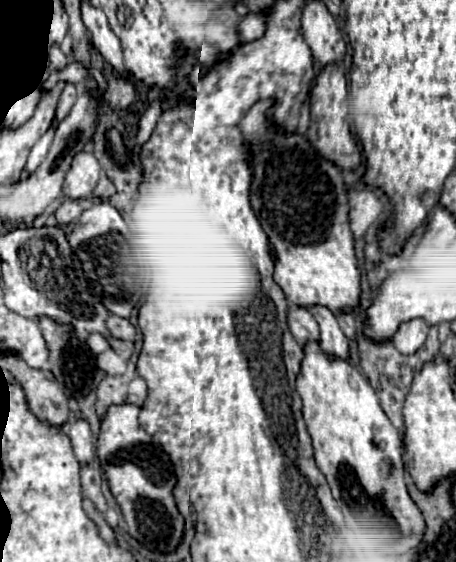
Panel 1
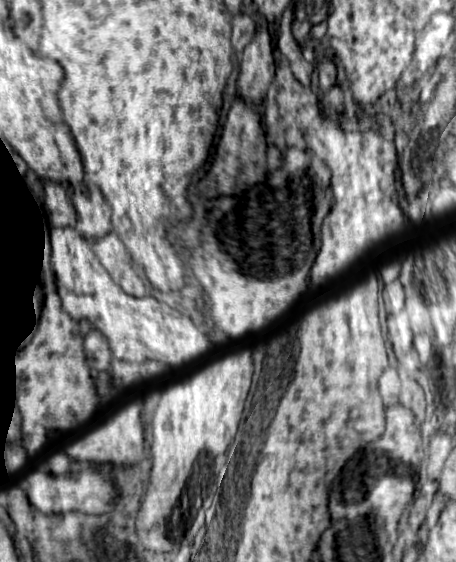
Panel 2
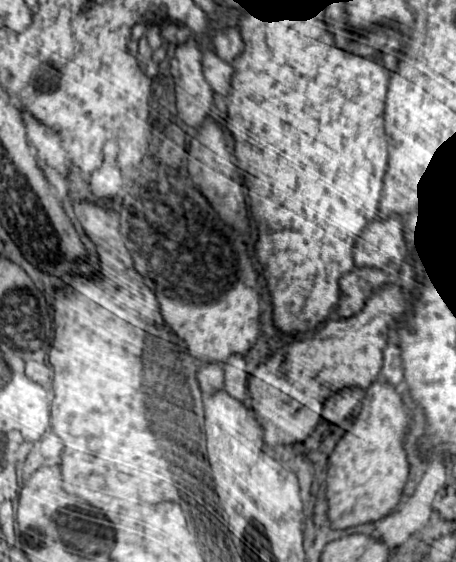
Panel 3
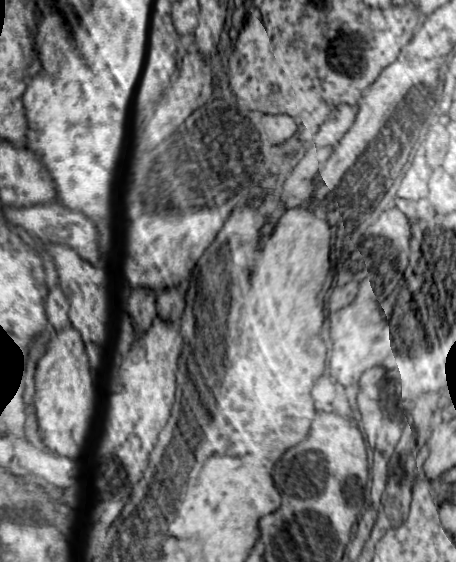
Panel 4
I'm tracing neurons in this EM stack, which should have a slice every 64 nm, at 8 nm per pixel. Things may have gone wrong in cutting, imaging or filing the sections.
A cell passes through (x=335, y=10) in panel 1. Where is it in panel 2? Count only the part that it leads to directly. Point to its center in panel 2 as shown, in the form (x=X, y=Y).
(x=242, y=28)

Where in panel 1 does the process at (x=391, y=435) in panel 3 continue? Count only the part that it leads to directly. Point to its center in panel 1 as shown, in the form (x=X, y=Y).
(x=439, y=442)

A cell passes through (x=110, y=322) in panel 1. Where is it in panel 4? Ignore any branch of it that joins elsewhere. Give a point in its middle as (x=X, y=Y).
(x=340, y=299)

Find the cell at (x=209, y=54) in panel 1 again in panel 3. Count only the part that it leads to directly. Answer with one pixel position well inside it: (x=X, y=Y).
(x=105, y=183)

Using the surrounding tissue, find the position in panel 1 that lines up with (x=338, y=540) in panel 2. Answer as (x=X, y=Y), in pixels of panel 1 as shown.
(x=172, y=524)

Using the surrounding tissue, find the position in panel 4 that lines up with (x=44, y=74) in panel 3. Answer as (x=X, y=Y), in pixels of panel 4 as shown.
(x=352, y=50)

